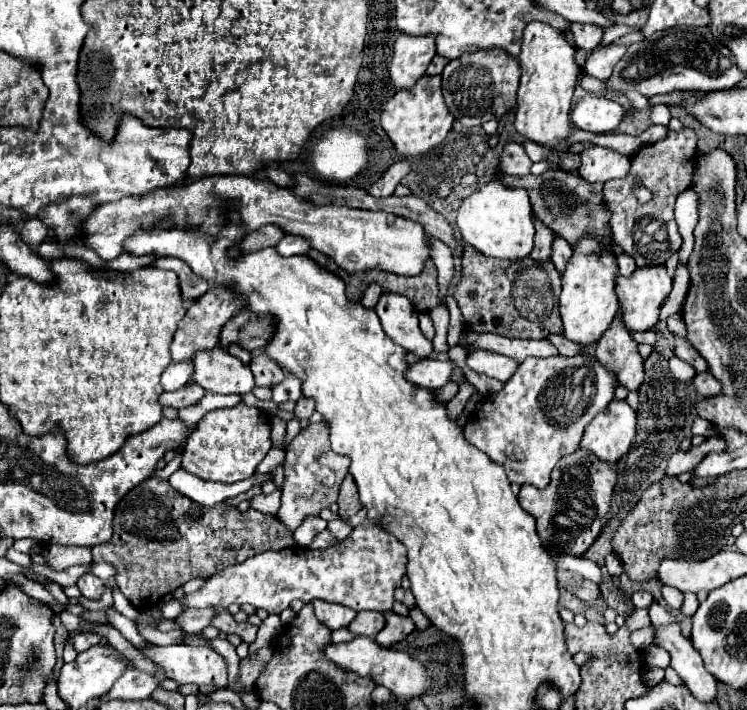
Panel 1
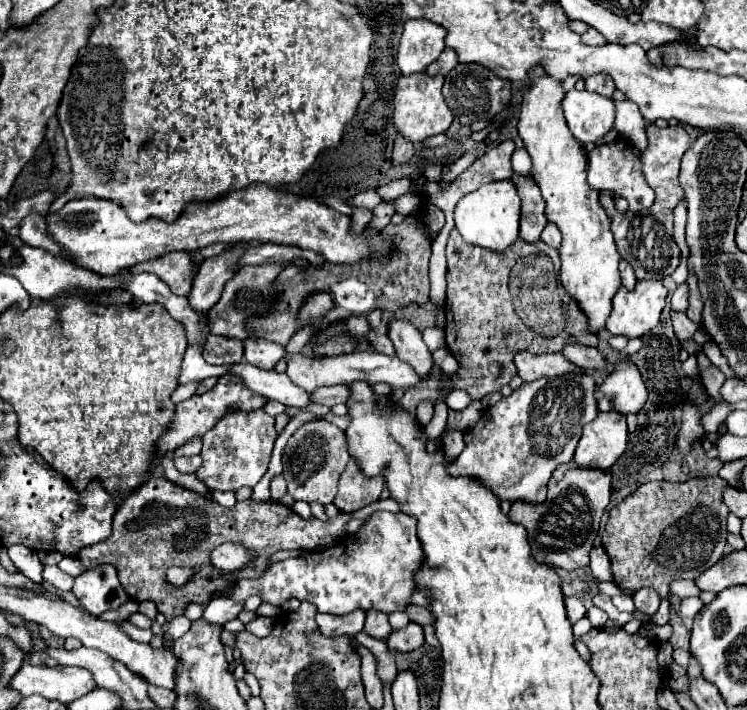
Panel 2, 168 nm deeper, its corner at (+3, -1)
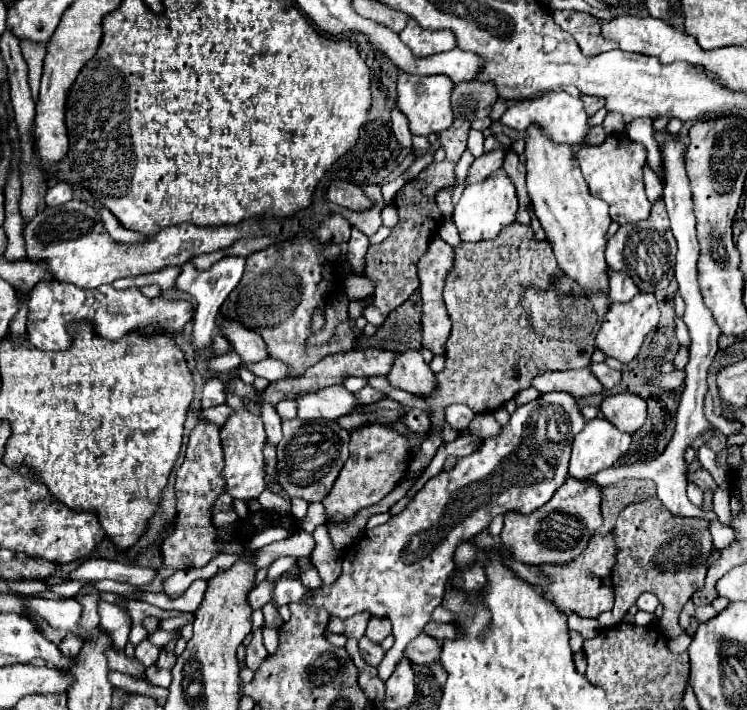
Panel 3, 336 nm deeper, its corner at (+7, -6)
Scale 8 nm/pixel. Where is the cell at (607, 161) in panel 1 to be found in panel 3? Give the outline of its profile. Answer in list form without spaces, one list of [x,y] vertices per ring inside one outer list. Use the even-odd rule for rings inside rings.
[[[619,133],[619,137],[617,135],[607,137],[605,143],[599,147],[583,145],[575,157],[579,161],[579,167],[583,171],[591,195],[609,203],[609,215],[613,221],[623,225],[629,221],[647,219],[651,211],[651,201],[647,199],[643,187],[643,163],[647,153],[641,143],[635,143],[627,135]]]

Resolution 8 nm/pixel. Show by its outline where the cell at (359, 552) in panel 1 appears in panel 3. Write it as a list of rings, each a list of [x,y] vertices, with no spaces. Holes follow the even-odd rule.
[[[551,391],[541,393],[535,401],[527,405],[519,405],[505,427],[501,427],[499,435],[483,439],[483,443],[475,449],[475,453],[467,457],[459,457],[455,467],[449,471],[441,471],[433,479],[425,483],[425,487],[415,495],[415,499],[407,505],[407,509],[393,519],[389,519],[385,525],[379,525],[369,531],[369,539],[361,539],[345,557],[343,557],[343,569],[335,583],[323,585],[319,589],[313,589],[307,593],[307,587],[301,583],[301,579],[293,579],[287,575],[281,575],[275,581],[271,599],[277,607],[289,605],[289,603],[307,603],[307,607],[323,607],[331,617],[347,619],[359,611],[369,611],[375,617],[387,617],[393,623],[393,635],[395,645],[385,653],[385,659],[377,667],[379,677],[387,681],[397,663],[403,659],[403,649],[413,641],[423,627],[431,621],[431,611],[441,603],[445,585],[447,585],[447,569],[449,575],[453,571],[453,553],[455,547],[477,535],[479,531],[487,529],[491,519],[495,515],[505,515],[507,511],[517,513],[533,513],[539,507],[543,507],[555,493],[557,487],[561,487],[567,479],[567,465],[571,455],[571,443],[573,437],[585,427],[585,417],[581,409],[577,407],[577,399],[573,395],[567,395],[565,391]]]

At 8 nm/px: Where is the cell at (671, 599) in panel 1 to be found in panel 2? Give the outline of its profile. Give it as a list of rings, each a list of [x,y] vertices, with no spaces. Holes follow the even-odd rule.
[[[685,598],[685,600],[681,602],[679,614],[681,614],[683,618],[695,618],[695,614],[697,614],[703,606],[705,606],[705,604],[703,604],[699,598]]]

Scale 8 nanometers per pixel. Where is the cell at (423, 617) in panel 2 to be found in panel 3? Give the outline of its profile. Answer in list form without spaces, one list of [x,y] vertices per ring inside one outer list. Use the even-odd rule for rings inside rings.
[[[429,621],[423,631],[427,635],[431,635],[433,639],[437,639],[437,641],[443,641],[445,637],[447,639],[453,639],[457,635],[457,629],[451,623],[435,623],[435,621]]]

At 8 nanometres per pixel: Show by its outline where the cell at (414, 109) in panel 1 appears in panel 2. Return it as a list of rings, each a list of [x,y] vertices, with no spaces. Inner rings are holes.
[[[425,72],[419,74],[409,74],[409,76],[401,76],[399,84],[397,84],[397,92],[395,92],[395,110],[393,110],[393,122],[399,134],[403,134],[407,140],[411,142],[423,142],[429,136],[441,134],[445,132],[451,122],[453,122],[453,114],[441,94],[445,78],[441,74],[437,76],[429,76]]]

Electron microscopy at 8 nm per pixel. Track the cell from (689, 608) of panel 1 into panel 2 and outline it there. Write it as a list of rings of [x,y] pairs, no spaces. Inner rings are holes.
[[[679,580],[671,584],[671,594],[679,596],[679,598],[689,598],[689,596],[699,596],[701,590],[697,588],[697,584],[693,580]]]

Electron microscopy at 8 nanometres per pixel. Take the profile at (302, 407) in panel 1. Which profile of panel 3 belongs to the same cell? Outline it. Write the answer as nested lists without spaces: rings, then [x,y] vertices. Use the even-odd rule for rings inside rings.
[[[363,387],[359,393],[355,393],[355,399],[359,399],[359,403],[375,403],[375,401],[379,401],[379,399],[383,399],[385,395],[383,393],[379,393],[379,391],[375,391],[373,387]]]

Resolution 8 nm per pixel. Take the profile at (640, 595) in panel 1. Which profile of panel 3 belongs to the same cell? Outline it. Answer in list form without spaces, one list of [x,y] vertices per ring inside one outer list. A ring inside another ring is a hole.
[[[643,593],[639,599],[637,599],[637,609],[639,611],[645,611],[645,613],[655,613],[655,609],[659,607],[659,599],[653,595],[653,593]]]

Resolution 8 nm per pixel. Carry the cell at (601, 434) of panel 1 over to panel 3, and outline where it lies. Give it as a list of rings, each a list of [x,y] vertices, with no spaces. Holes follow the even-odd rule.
[[[603,417],[585,423],[583,431],[573,441],[569,475],[575,479],[589,479],[591,475],[611,467],[619,457],[621,431]]]

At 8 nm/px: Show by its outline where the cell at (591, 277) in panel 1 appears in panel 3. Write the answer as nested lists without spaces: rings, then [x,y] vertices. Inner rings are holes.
[[[535,125],[525,131],[525,167],[527,167],[527,193],[533,211],[541,221],[547,241],[553,247],[559,267],[577,281],[585,291],[609,293],[609,267],[605,261],[607,231],[611,225],[609,207],[589,193],[581,175],[575,153],[569,145],[559,145],[547,139]]]

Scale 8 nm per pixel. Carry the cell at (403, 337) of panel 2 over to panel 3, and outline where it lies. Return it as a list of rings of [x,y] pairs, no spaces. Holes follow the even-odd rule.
[[[413,349],[397,353],[387,379],[391,387],[409,391],[413,395],[431,393],[435,387],[435,373],[429,369],[421,353]]]

